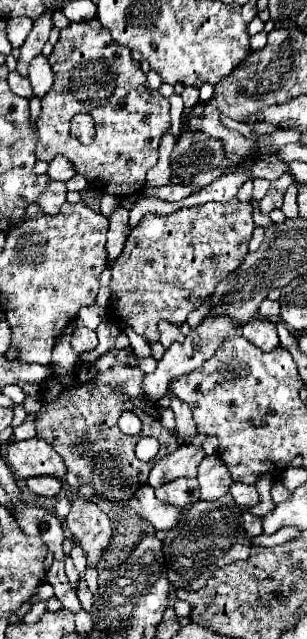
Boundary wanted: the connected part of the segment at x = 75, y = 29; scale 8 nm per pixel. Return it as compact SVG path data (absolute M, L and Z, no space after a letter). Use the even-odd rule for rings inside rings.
M97 18L71 22L63 28L49 56L49 64L55 82L41 98L37 160L51 162L57 156L67 158L89 180L91 188L101 194L127 198L143 192L145 174L157 164L159 142L169 130L169 100L147 86L145 74L133 64L129 50L119 46L109 36L109 30L101 28ZM81 112L91 114L97 128L95 140L89 146L83 146L69 134L71 118Z

